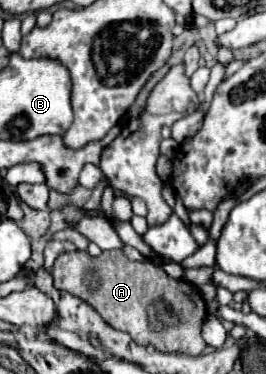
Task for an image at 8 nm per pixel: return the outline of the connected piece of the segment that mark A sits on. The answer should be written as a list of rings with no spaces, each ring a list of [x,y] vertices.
[[[77,250],[61,254],[51,274],[57,290],[69,292],[93,306],[111,328],[129,332],[139,346],[153,346],[159,352],[181,350],[187,356],[199,356],[207,346],[201,338],[207,308],[197,286],[169,278],[155,264],[129,260],[121,250],[105,250],[99,258]]]

